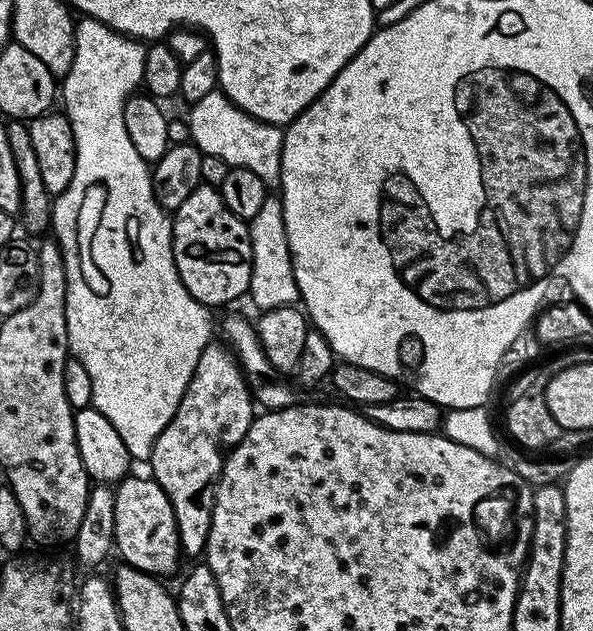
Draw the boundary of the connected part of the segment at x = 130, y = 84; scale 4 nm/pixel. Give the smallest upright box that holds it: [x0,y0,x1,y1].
[51,18,213,460]

